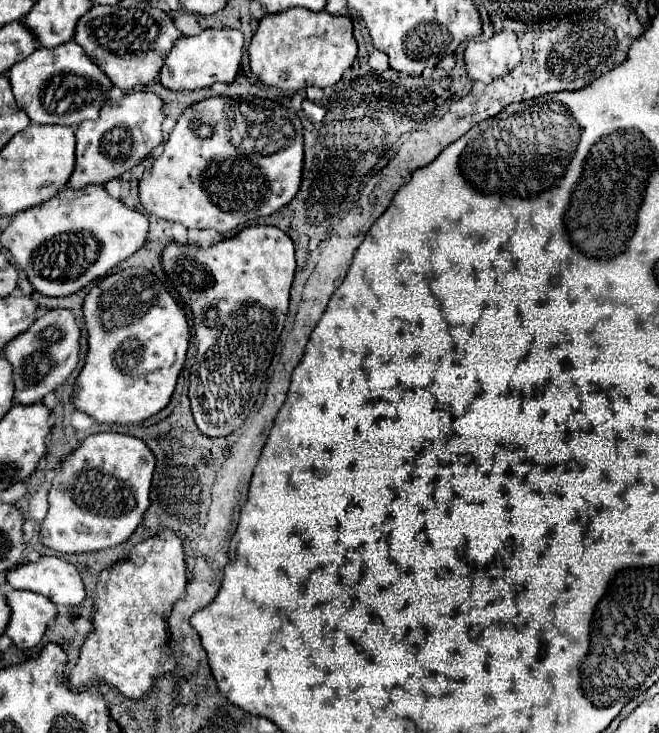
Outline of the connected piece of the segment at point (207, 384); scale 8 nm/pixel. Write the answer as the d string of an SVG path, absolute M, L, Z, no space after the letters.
M249 226L229 240L211 248L189 244L169 244L163 254L163 266L175 290L191 310L195 340L199 342L197 360L191 366L189 400L197 428L207 438L223 438L237 430L253 410L267 368L273 360L275 344L283 330L289 308L289 290L295 274L295 250L291 238L275 226Z

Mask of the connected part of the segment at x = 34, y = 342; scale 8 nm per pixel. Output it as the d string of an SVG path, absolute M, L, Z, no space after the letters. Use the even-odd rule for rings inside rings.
M49 310L47 314L37 318L37 322L33 322L29 334L23 334L21 338L17 338L17 342L9 342L9 346L5 346L3 350L3 356L13 366L15 402L19 404L41 402L45 394L61 386L79 364L79 348L81 348L79 338L81 338L81 330L75 324L75 316L71 310ZM53 326L61 332L59 340L51 340Z

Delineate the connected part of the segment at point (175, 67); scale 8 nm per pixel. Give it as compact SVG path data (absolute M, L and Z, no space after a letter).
M207 28L199 36L181 36L177 46L165 58L165 66L159 74L161 86L169 90L197 90L209 88L215 82L231 84L241 68L243 58L243 34L231 28Z

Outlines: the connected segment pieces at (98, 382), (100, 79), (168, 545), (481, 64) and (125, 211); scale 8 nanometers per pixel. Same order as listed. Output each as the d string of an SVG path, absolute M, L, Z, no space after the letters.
M125 268L95 284L83 304L89 352L77 378L75 408L97 422L133 424L163 410L175 390L189 348L183 306L147 268Z
M73 40L57 48L37 48L29 58L9 70L9 80L17 104L29 114L31 122L63 126L79 126L83 120L97 120L99 110L109 102L109 90L113 86Z
M163 530L137 544L127 560L103 570L97 584L93 630L81 646L81 656L69 674L69 684L79 688L87 686L89 680L101 680L125 698L145 698L159 676L173 674L177 668L169 648L167 618L173 612L173 604L185 596L185 586L183 544L173 530Z
M497 32L489 40L471 40L465 50L469 78L493 82L521 62L521 48L515 32Z
M65 186L55 198L15 214L11 226L1 234L1 244L27 272L29 282L37 292L45 296L71 296L87 284L103 278L119 262L135 254L147 242L147 230L147 216L133 208L127 208L121 200L109 196L103 186L85 186L79 190L71 190Z

